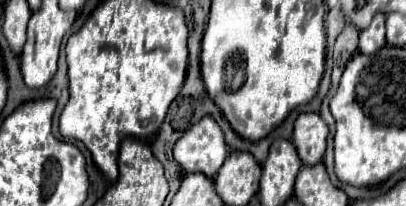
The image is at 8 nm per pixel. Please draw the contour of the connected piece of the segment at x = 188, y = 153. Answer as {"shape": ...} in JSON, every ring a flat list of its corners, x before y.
{"shape":[[201,118,175,144,173,156,185,172,201,172,213,178,229,156,223,130,213,118]]}

